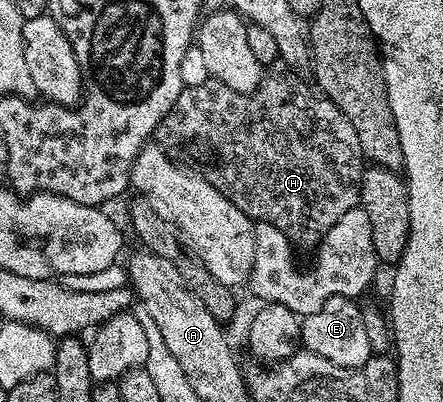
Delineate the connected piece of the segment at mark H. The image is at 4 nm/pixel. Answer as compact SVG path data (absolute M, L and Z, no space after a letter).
M275 64L263 73L260 84L250 94L241 94L213 80L187 85L166 114L164 130L178 138L203 138L220 153L230 153L227 164L242 170L228 187L230 202L255 223L267 222L278 228L295 247L314 248L344 212L359 205L364 155L360 136L356 136L356 128L352 128L348 116L302 77L299 71L285 64Z

